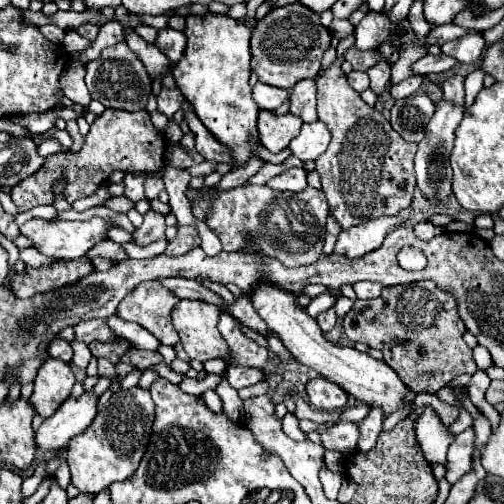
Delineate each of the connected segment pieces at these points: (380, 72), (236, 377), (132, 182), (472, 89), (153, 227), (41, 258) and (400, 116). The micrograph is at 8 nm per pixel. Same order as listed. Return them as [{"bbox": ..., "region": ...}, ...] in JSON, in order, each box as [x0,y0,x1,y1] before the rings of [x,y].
[{"bbox":[367,61,391,95],"region":[[[379,61],[371,67],[371,71],[367,71],[369,79],[371,79],[371,89],[381,95],[385,85],[389,83],[389,77],[391,77],[391,65],[387,61]]]},{"bbox":[227,365,265,389],"region":[[[231,365],[227,369],[227,381],[233,389],[241,389],[241,387],[247,387],[247,385],[255,385],[259,383],[265,373],[259,371],[259,369],[251,369],[251,367],[239,367],[239,365]]]},{"bbox":[125,173,145,203],"region":[[[127,173],[125,175],[125,197],[131,199],[133,203],[143,199],[143,193],[145,193],[143,183],[145,183],[143,173]]]},{"bbox":[465,69,485,107],"region":[[[475,69],[473,73],[469,73],[465,77],[465,101],[467,101],[467,107],[473,103],[477,93],[483,89],[483,77],[485,77],[483,69]]]},{"bbox":[133,209,165,245],"region":[[[149,209],[145,213],[145,221],[143,225],[133,233],[133,243],[137,245],[149,245],[155,241],[165,239],[165,215]]]},{"bbox":[21,247,59,267],"region":[[[31,247],[31,249],[23,249],[23,251],[21,251],[21,261],[23,261],[25,267],[45,267],[45,265],[49,267],[49,265],[57,263],[59,259],[53,259],[53,257],[49,257],[49,255],[41,255],[39,249]]]},{"bbox":[389,95,435,143],"region":[[[411,95],[395,101],[389,121],[405,141],[419,143],[433,113],[435,105],[427,95]]]}]

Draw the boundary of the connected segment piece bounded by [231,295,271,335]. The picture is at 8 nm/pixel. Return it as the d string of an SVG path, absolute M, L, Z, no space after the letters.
M247 295L239 297L239 299L235 301L235 305L231 307L231 315L237 317L241 323L245 323L247 327L255 329L255 331L261 333L261 335L269 335L269 333L271 333L271 331L267 329L267 325L263 323L263 319L259 319L259 315L255 315L255 309L251 307L251 300Z

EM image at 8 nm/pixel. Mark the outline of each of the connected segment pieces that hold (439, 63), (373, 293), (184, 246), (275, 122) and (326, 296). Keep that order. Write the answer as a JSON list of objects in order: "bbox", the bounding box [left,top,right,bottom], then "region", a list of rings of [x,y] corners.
[{"bbox":[413,55,457,75],"region":[[[425,55],[421,57],[419,61],[413,63],[413,73],[415,75],[429,75],[429,73],[441,73],[441,71],[447,71],[455,65],[457,61],[453,57],[447,57],[447,55],[439,55],[439,57],[433,57],[433,55]]]},{"bbox":[353,281,381,299],"region":[[[361,281],[361,283],[355,283],[353,285],[355,293],[357,293],[357,299],[375,299],[381,295],[381,285],[379,283],[371,283],[371,281]]]},{"bbox":[165,225,201,255],"region":[[[181,225],[177,231],[177,237],[173,241],[169,241],[165,253],[167,255],[185,255],[187,251],[195,249],[197,245],[201,245],[201,237],[195,225]]]},{"bbox":[259,111,303,153],"region":[[[259,111],[259,139],[271,153],[283,151],[301,131],[303,121],[293,113],[275,115],[275,111]]]},{"bbox":[307,293,335,315],"region":[[[321,293],[321,295],[317,295],[315,299],[311,299],[311,303],[309,303],[309,307],[307,307],[307,311],[311,311],[311,315],[319,315],[319,311],[325,311],[325,309],[329,309],[329,307],[333,307],[335,305],[335,295],[331,295],[331,293]]]}]

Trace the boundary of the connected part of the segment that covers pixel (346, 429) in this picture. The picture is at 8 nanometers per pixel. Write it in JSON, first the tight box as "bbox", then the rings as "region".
{"bbox":[319,423,359,451],"region":[[[337,423],[329,433],[319,433],[325,449],[341,451],[345,447],[355,447],[359,441],[359,427],[355,423]]]}

